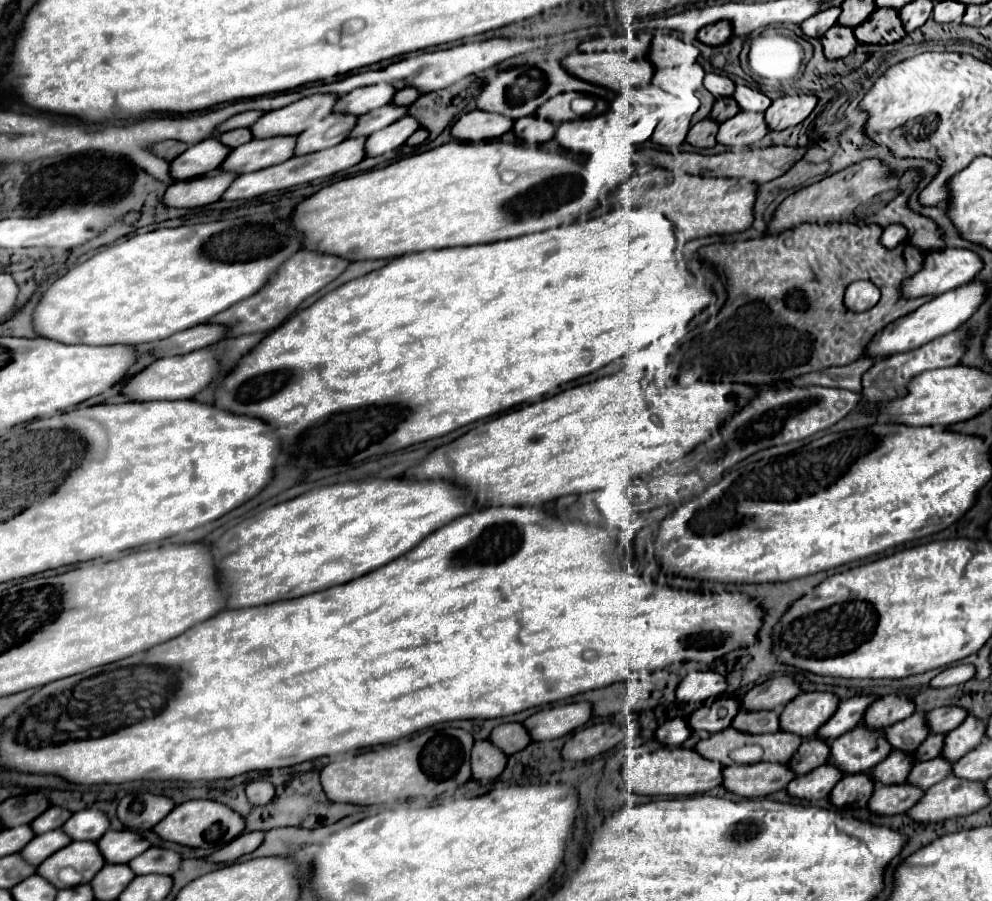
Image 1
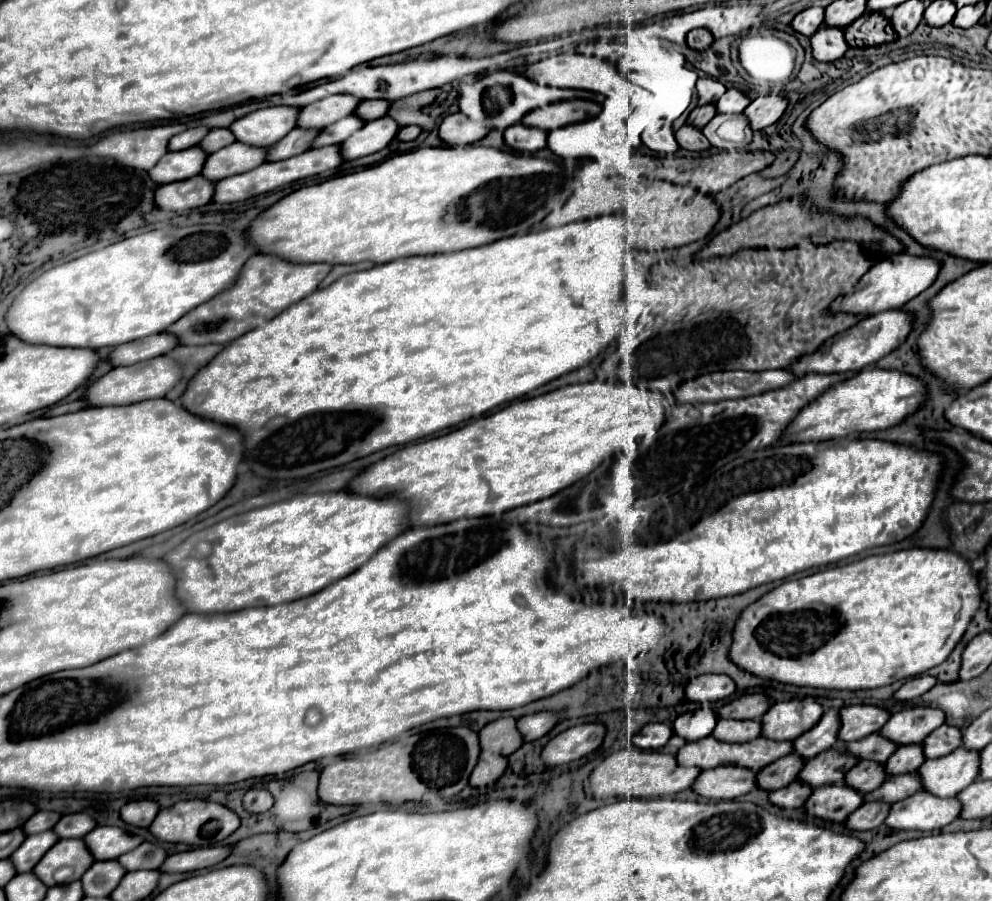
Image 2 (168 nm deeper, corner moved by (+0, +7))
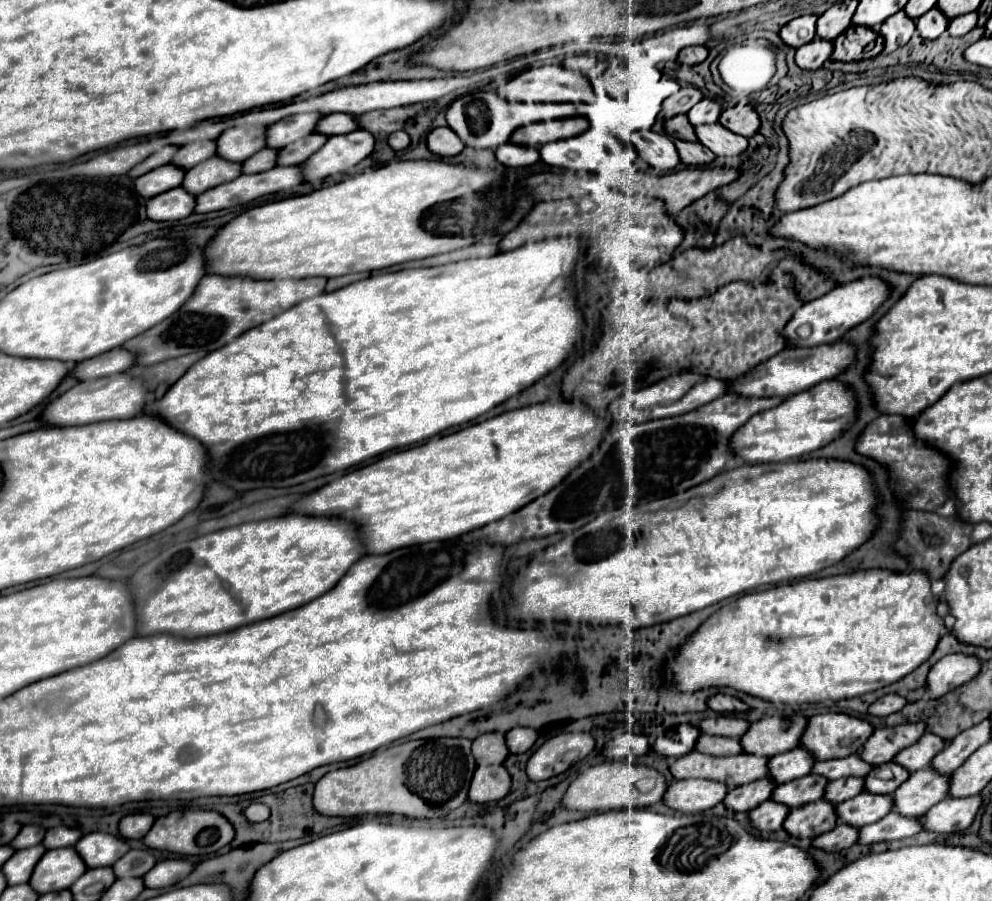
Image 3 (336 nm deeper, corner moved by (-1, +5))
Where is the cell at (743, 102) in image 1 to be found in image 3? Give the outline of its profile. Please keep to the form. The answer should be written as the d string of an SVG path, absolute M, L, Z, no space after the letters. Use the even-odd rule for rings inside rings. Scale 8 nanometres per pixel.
M707 97L707 99L699 101L699 105L695 105L687 113L687 117L689 117L689 121L693 125L701 125L701 123L717 123L719 117L721 117L721 113L723 113L723 105L717 99Z

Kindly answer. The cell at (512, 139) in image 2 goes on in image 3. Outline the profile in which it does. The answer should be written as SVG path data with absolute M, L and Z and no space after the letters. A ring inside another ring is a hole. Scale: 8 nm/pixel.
M507 141L505 145L497 147L497 159L507 167L527 167L539 161L539 149Z

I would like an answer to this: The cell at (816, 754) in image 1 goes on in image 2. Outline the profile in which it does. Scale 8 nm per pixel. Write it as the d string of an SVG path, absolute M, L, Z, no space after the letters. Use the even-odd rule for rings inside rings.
M790 753L790 755L782 757L782 759L770 763L762 771L758 771L758 775L756 775L756 787L764 789L764 791L782 789L790 781L796 779L796 775L802 769L802 765L804 765L804 761L798 759L798 755Z

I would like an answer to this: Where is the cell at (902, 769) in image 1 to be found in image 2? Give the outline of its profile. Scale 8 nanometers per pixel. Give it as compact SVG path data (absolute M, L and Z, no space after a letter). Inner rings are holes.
M858 761L848 773L846 773L846 785L852 787L858 793L868 793L878 789L886 781L884 765L874 761Z

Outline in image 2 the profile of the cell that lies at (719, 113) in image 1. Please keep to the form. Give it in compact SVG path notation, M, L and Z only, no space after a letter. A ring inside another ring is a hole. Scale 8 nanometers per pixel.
M702 105L702 107L696 107L696 109L690 111L690 115L688 115L688 119L686 119L686 125L692 125L692 127L702 129L714 115L716 115L714 105Z

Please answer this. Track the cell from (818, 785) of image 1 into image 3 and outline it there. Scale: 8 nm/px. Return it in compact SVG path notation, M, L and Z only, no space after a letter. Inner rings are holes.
M767 799L767 801L763 801L759 807L755 807L749 813L749 819L759 829L775 831L775 829L779 829L783 825L787 813L789 813L789 807L787 805L783 805L779 801L773 801L773 799Z

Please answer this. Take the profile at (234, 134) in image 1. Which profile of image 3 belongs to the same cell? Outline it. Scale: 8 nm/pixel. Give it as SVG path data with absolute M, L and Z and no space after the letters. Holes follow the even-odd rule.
M195 141L189 145L183 145L179 153L171 159L175 165L183 165L183 169L191 169L197 163L213 157L217 153L217 143L215 141Z

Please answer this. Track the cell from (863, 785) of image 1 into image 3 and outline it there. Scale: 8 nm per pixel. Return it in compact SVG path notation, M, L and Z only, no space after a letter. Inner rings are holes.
M821 799L815 803L807 803L803 807L791 809L783 827L795 837L819 837L825 831L831 831L837 825L835 805Z

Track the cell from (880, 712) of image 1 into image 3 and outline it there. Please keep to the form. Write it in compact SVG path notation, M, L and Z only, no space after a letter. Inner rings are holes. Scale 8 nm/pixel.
M821 713L811 717L811 725L807 725L801 745L807 747L817 761L847 757L863 749L873 729L875 727L869 721L847 713ZM847 737L853 739L851 745L841 745Z

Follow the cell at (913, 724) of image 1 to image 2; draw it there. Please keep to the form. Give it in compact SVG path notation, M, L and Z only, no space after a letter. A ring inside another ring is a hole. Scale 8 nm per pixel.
M872 733L866 739L854 743L838 743L836 749L846 751L846 755L854 755L856 759L886 763L886 759L896 751L896 745L888 739L882 739L878 733Z

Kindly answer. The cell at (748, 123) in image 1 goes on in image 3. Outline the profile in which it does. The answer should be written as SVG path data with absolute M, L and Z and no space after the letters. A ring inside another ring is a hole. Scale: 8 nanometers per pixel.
M713 123L713 125L699 125L695 127L697 139L709 147L715 155L735 155L741 153L747 147L747 141L741 135L731 133L729 129L725 129L721 123Z

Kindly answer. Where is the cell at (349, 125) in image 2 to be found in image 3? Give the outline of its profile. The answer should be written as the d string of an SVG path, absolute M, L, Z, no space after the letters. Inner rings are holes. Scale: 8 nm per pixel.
M311 133L309 137L303 137L279 151L279 165L297 165L307 161L315 151L319 151L327 143L329 135L323 133Z

